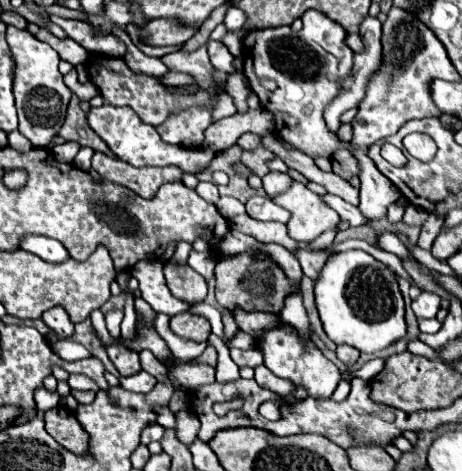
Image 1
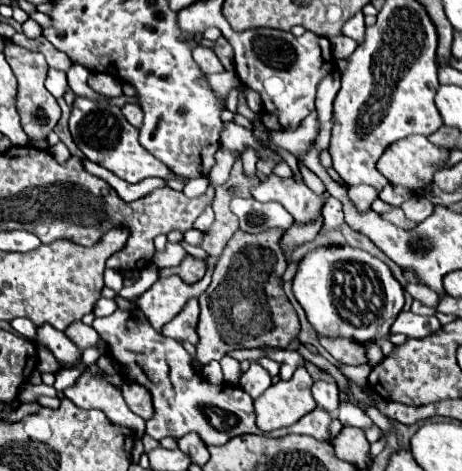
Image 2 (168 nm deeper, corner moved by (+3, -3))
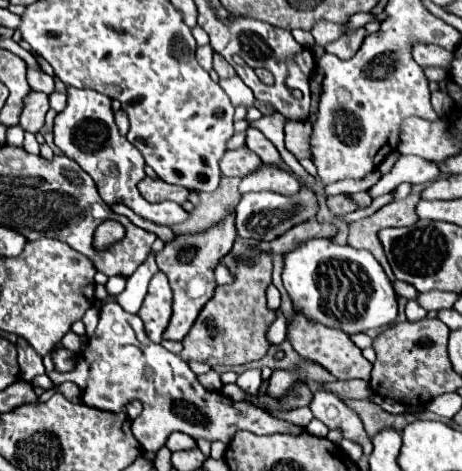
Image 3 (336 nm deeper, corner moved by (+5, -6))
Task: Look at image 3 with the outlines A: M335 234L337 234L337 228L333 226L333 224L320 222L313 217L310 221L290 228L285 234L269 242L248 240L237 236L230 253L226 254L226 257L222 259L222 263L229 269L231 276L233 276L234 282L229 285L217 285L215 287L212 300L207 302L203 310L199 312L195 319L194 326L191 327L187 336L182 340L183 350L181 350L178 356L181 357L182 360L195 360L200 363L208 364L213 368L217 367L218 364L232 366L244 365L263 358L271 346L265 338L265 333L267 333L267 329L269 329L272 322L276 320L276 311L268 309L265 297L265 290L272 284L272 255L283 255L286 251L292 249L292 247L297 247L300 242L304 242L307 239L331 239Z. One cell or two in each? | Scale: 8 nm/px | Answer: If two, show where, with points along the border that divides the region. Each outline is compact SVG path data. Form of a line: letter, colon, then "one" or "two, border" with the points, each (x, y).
A: one

